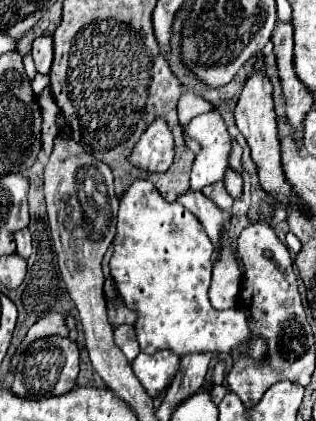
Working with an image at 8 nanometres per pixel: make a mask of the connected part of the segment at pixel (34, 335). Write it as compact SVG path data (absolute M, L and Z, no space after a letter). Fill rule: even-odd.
M46 313L40 321L36 321L30 329L28 335L22 341L22 349L28 347L32 341L42 339L42 337L50 337L50 335L62 335L68 337L68 327L64 323L64 315L60 313Z

